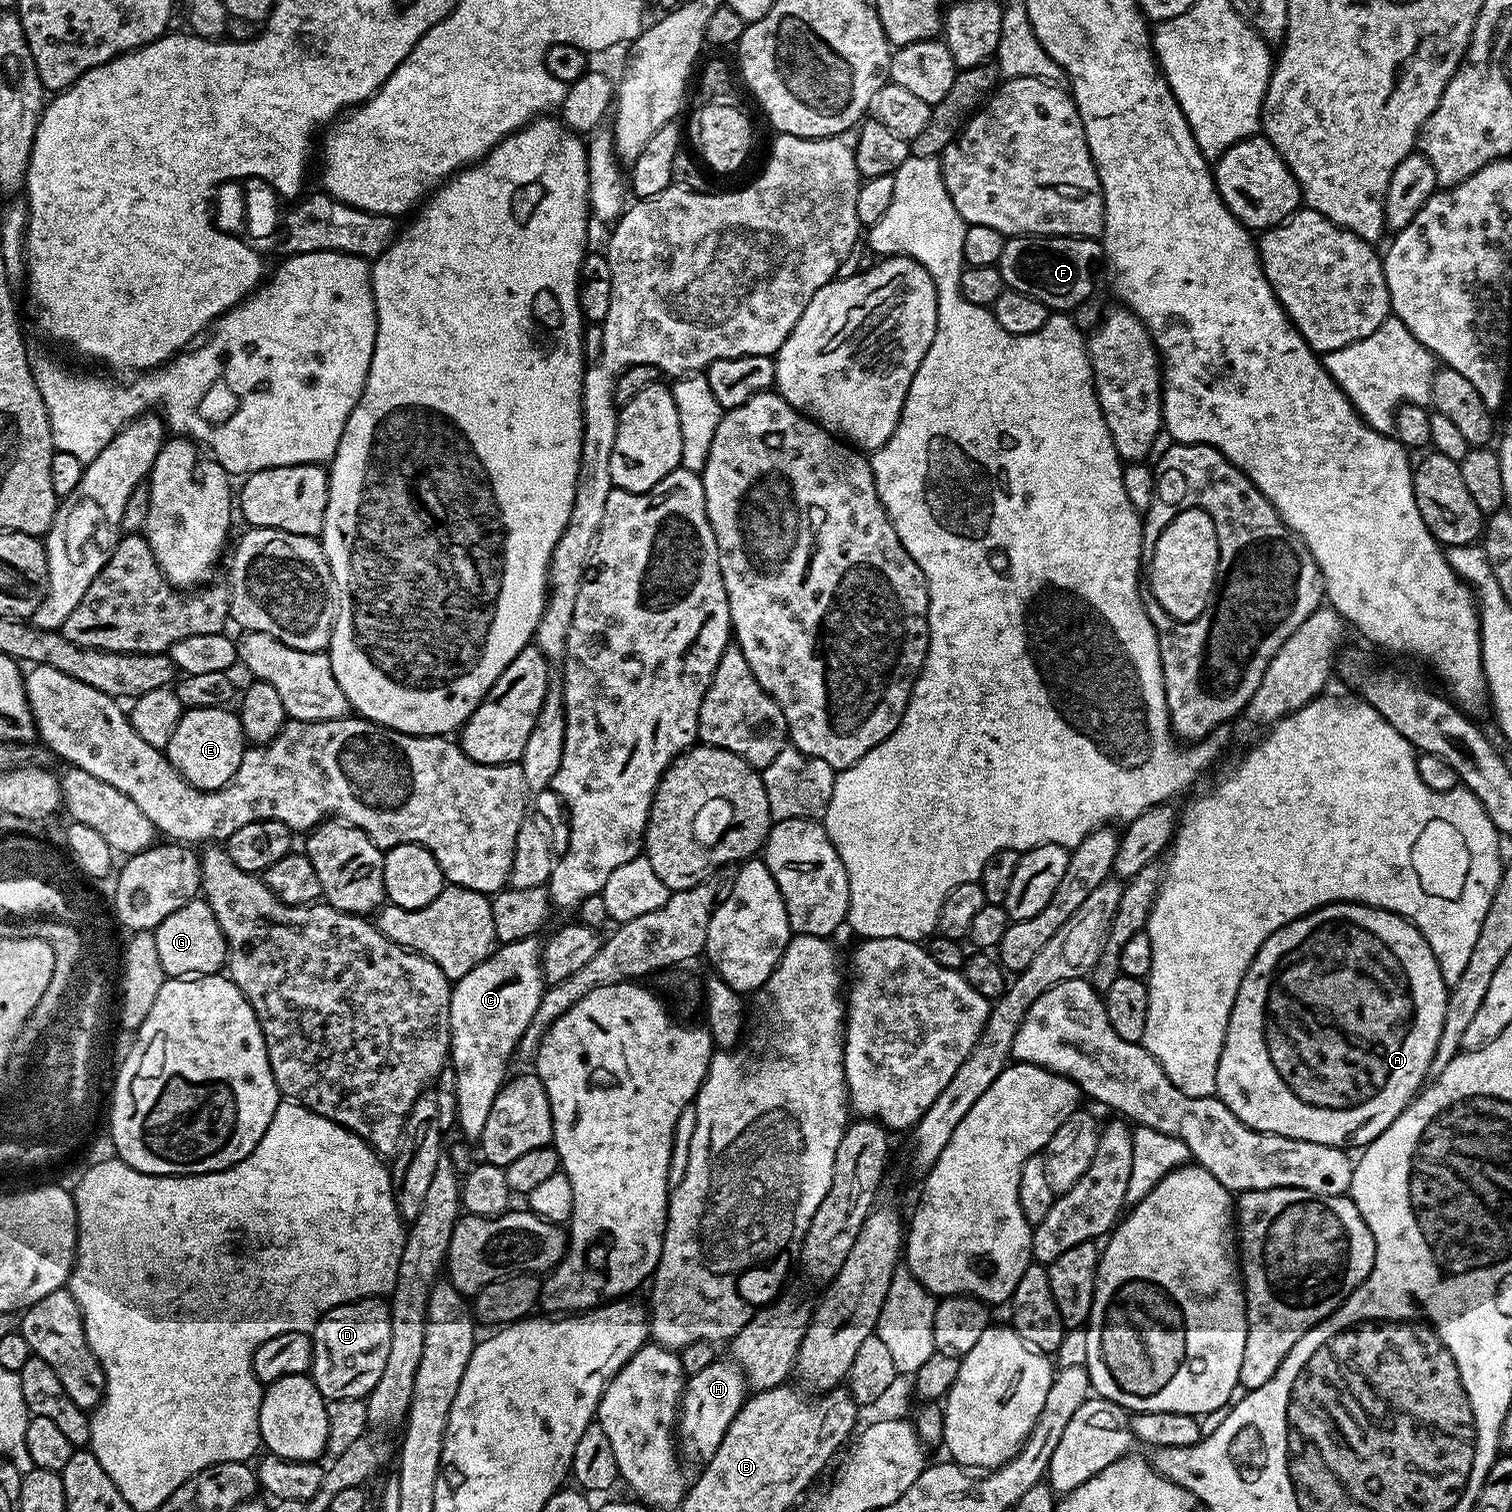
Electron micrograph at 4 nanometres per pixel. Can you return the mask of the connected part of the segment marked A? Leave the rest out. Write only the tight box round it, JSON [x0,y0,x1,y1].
[1216,904,1449,1150]

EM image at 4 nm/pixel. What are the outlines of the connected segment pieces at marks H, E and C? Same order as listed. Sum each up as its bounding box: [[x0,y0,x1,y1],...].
[[674,1358,746,1465],[167,707,246,792],[450,936,546,1142]]

